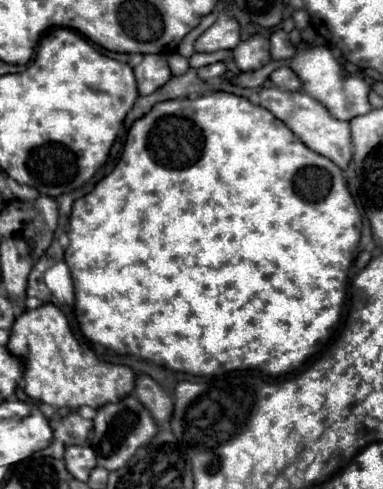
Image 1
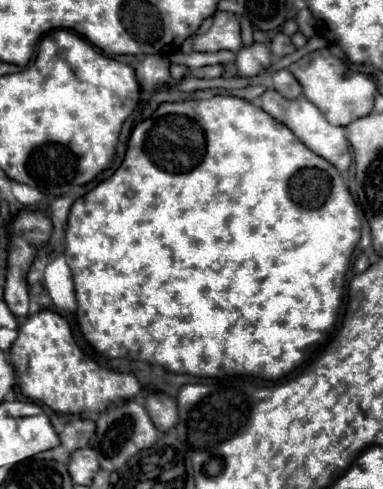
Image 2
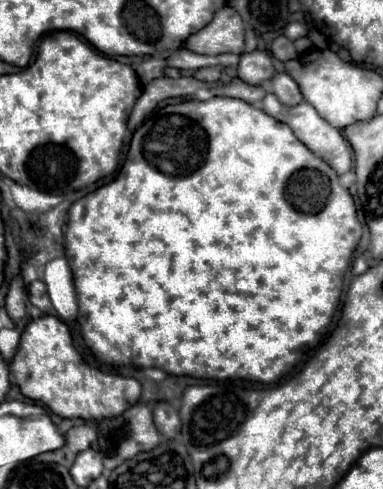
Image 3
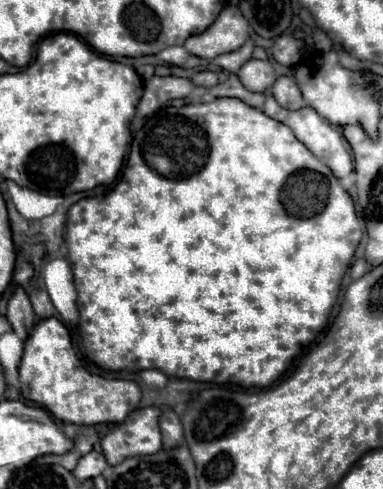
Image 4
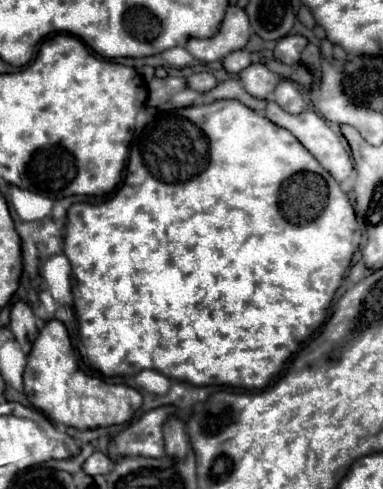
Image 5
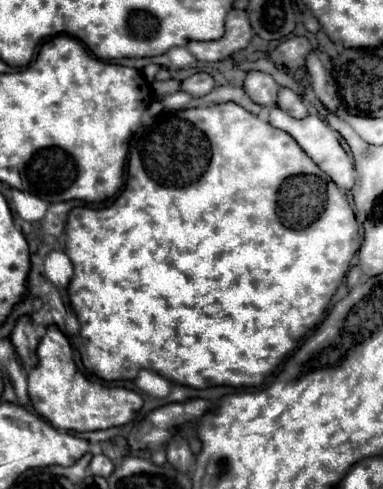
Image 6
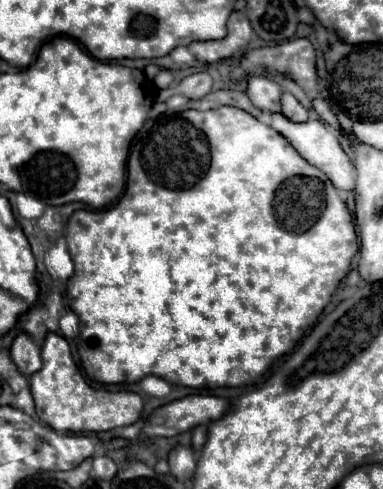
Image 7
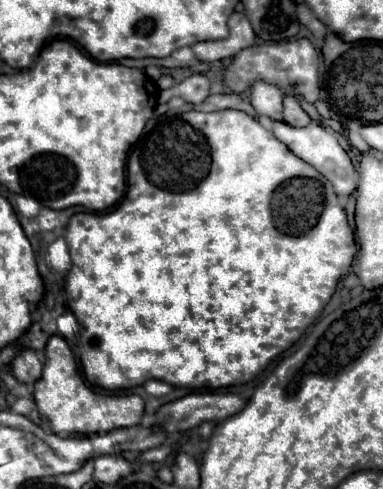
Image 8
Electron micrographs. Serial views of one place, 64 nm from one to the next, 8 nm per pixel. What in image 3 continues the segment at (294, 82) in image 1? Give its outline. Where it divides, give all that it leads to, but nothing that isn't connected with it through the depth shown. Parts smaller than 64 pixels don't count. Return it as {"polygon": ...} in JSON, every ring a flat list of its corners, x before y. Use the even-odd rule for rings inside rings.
{"polygon":[[276,74,276,76,272,78,272,92,276,94,276,98,278,98,282,104,288,104,288,106,304,102,298,84,296,84,288,74]]}

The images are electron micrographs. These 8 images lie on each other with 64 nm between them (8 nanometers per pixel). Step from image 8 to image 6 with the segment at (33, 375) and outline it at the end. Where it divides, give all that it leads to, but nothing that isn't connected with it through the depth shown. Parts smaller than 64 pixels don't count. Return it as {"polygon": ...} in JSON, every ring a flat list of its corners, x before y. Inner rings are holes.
{"polygon":[[20,318,16,322,16,328,14,328,10,340,12,340,14,352,20,358,22,366,26,370,34,368,38,364,38,360,36,360,36,348,40,344,40,338,38,338,38,332,36,332,34,324,28,318]]}

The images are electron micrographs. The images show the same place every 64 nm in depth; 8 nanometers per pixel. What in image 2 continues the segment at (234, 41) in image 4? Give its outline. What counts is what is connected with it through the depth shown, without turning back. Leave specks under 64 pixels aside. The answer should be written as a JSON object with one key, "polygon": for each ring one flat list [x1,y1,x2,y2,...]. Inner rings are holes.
{"polygon":[[216,12,214,22,208,32,194,36,194,50,196,52,240,52,242,38,240,38,240,20,232,12]]}

